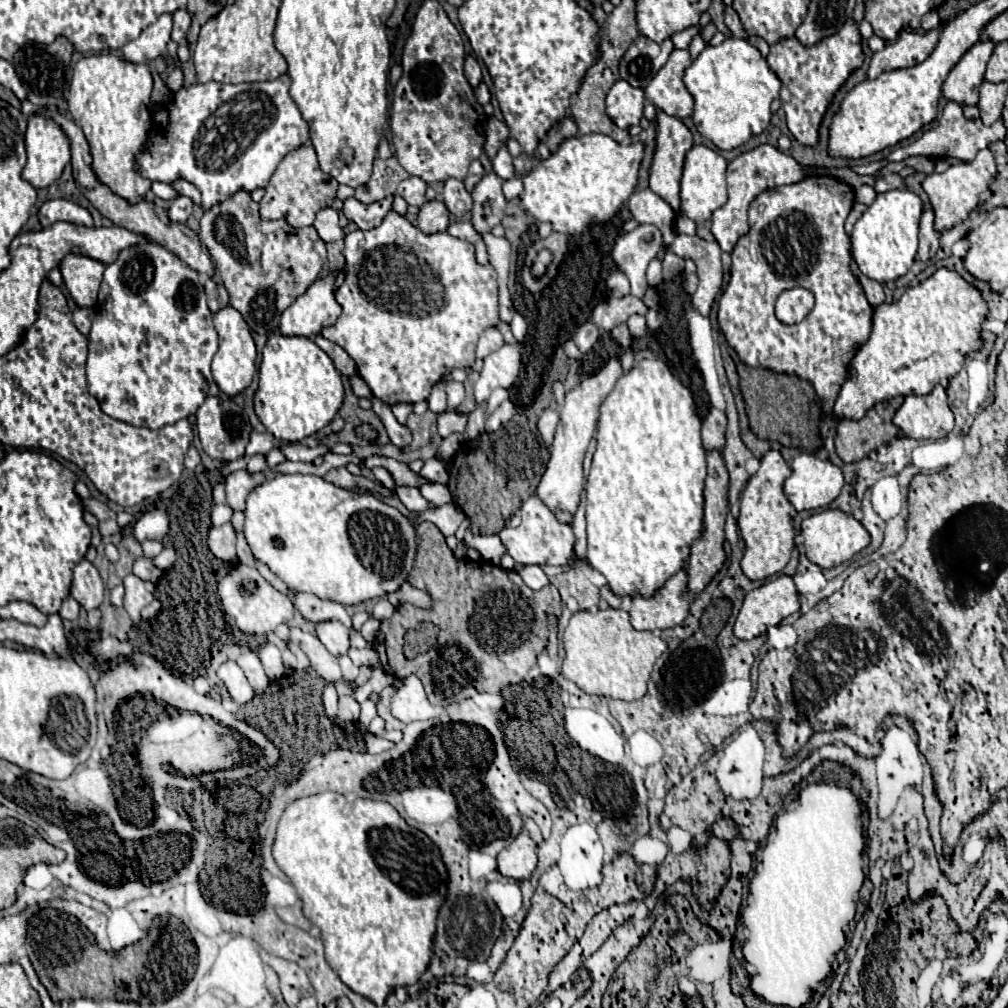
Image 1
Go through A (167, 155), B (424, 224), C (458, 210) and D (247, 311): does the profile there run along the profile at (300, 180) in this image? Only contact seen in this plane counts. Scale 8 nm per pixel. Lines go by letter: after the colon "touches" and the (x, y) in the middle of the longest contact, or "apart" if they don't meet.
A: touches (281, 160)
B: apart
C: apart
D: touches (280, 219)

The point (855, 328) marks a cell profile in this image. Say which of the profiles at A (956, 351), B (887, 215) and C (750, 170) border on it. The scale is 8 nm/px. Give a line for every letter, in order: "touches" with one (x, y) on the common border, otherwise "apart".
A: touches (849, 361)
B: touches (850, 248)
C: touches (751, 202)

